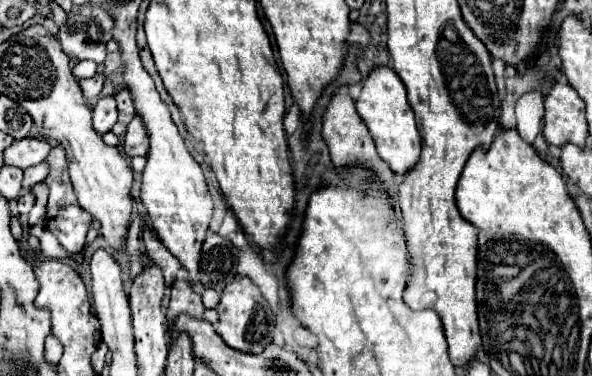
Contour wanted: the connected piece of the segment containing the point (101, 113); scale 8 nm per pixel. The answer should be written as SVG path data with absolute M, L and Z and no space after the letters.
M103 96L103 98L99 98L99 102L97 102L95 108L93 108L93 126L95 126L97 134L109 132L115 122L117 122L115 98L113 98L113 96Z

